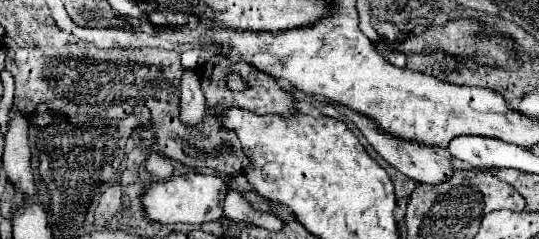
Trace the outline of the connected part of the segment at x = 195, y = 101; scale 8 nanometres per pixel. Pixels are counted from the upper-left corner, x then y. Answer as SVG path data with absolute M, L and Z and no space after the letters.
M184 70L182 76L182 98L180 98L180 120L184 126L194 128L206 118L206 100L200 90L200 80L194 70Z

